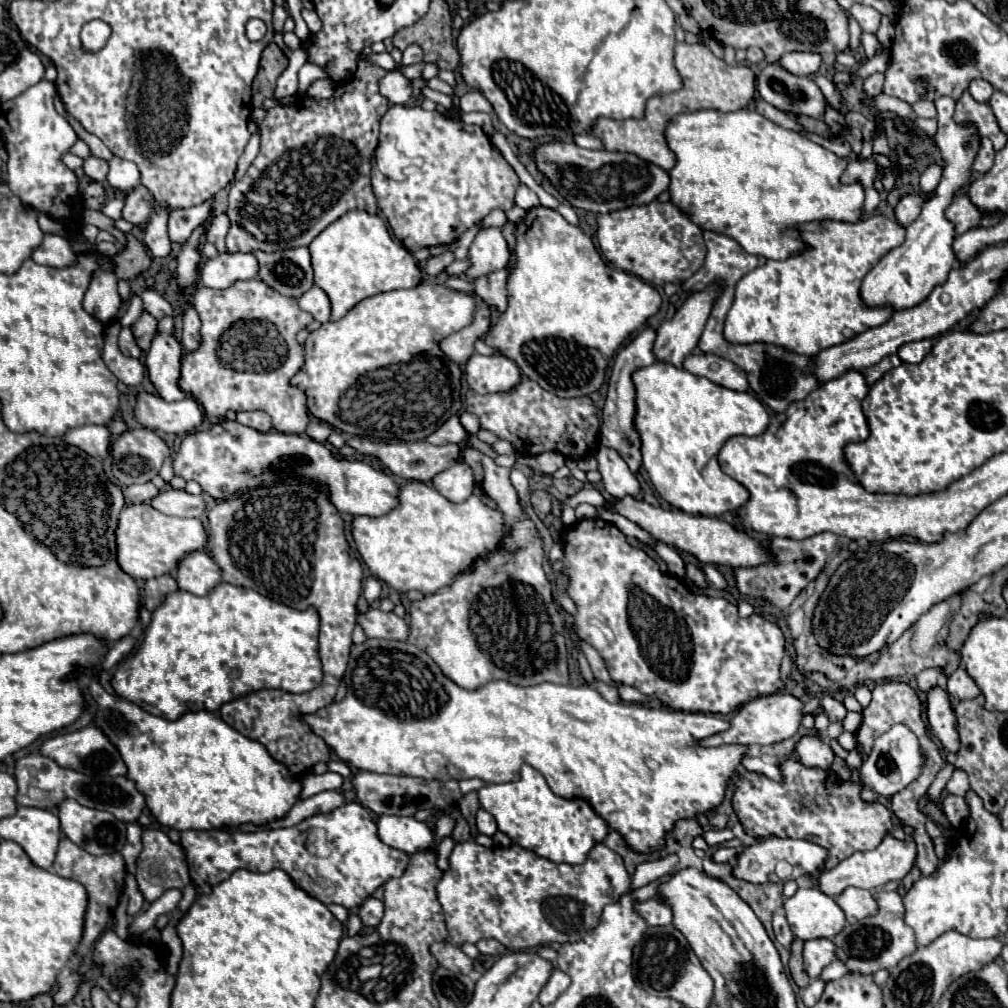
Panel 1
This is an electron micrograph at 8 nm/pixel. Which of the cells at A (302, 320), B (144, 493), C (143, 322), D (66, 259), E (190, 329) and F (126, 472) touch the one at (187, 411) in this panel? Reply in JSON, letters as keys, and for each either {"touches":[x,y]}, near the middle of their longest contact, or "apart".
{"A":{"touches":[199,405]},"B":"apart","C":"apart","D":"apart","E":"apart","F":{"touches":[152,430]}}

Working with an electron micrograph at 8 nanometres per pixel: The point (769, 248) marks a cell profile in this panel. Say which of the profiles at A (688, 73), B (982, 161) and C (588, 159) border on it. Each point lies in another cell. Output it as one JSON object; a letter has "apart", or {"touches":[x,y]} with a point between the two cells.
{"A":{"touches":[687,112]},"B":"apart","C":{"touches":[668,181]}}

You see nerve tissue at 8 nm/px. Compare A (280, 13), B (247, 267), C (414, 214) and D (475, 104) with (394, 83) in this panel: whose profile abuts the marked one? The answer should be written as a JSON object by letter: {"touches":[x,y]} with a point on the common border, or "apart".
{"A":"apart","B":"apart","C":{"touches":[399,104]},"D":"apart"}

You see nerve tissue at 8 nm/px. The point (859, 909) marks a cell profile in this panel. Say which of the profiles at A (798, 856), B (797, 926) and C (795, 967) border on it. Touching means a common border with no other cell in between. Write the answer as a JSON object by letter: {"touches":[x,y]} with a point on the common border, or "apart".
{"A":"apart","B":{"touches":[840,908]},"C":"apart"}

